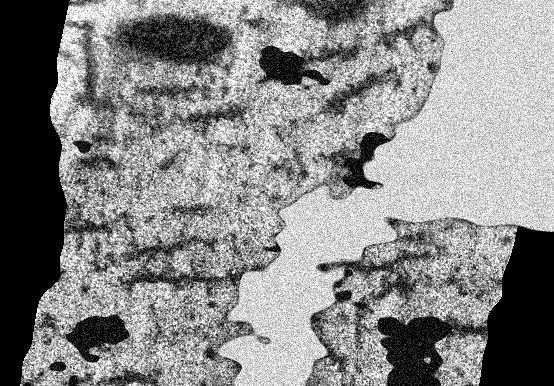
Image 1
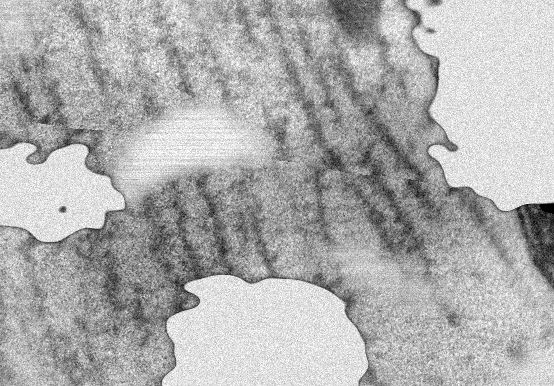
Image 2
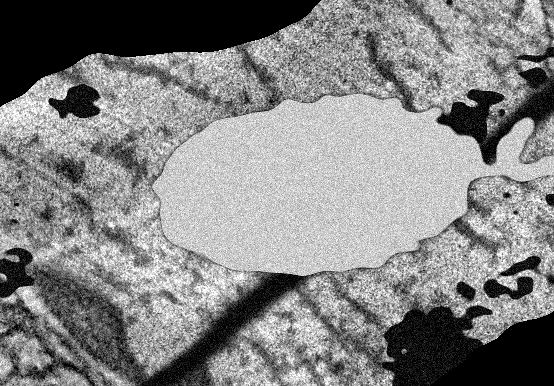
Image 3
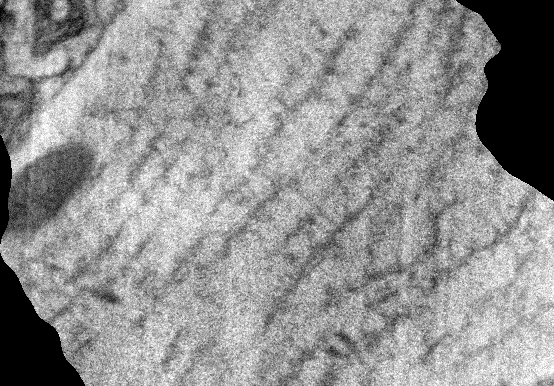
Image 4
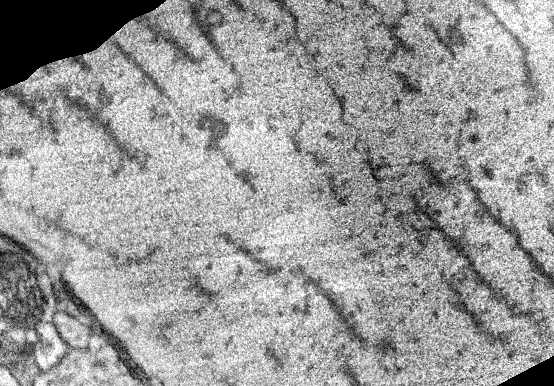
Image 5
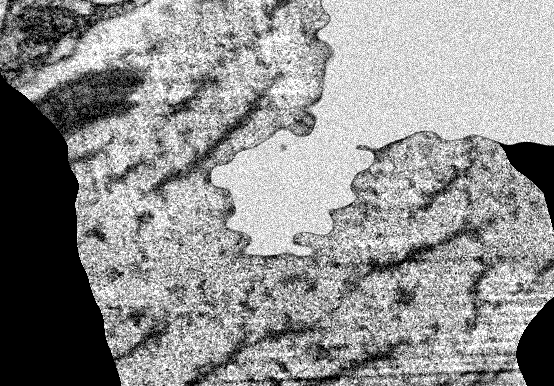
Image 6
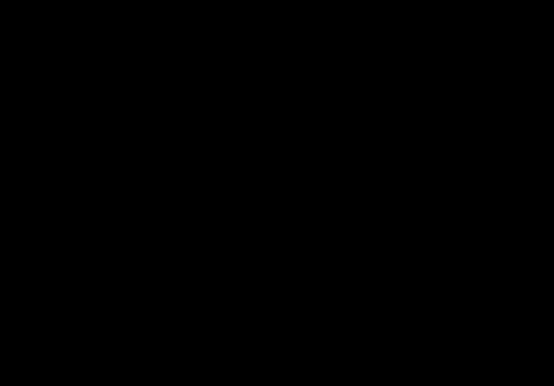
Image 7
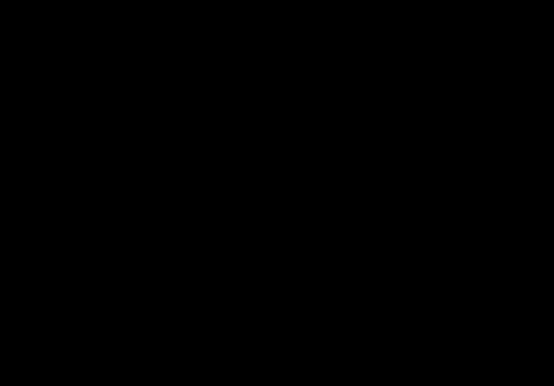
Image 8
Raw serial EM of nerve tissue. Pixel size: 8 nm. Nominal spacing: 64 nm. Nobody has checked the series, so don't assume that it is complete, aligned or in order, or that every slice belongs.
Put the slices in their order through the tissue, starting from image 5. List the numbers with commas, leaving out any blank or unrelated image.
5, 2, 4, 6, 1, 3

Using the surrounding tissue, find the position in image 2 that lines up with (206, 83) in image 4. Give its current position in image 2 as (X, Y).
(391, 191)

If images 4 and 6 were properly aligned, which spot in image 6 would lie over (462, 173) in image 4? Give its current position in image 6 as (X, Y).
(453, 254)

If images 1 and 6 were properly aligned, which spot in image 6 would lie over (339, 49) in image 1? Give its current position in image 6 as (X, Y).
(249, 29)

